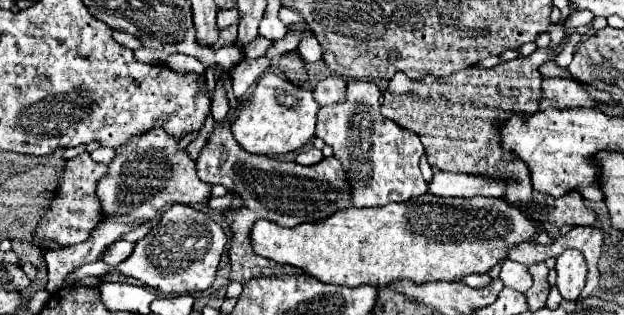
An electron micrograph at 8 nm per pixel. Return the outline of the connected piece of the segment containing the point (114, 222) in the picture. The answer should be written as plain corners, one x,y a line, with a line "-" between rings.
154,128
152,132
146,132
146,136
134,136
128,140
128,144
122,144
116,150
114,160
108,164
108,176
104,176
104,180
100,180
96,186
96,196
104,208
104,220
100,222
100,228
96,228
96,232
92,232
84,244
68,246
62,250
46,250
44,254
48,262
48,292
54,292
68,272
88,262
96,262
108,244
120,240
120,236
126,232
154,220
166,204
178,202
204,206
212,198
212,186
204,184
196,176
196,164
188,152
180,148
180,144
182,140
172,140
164,128

